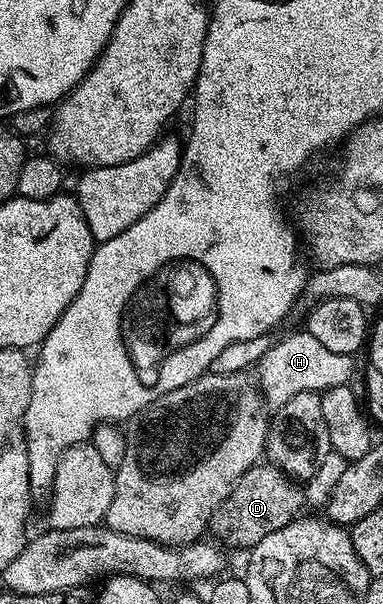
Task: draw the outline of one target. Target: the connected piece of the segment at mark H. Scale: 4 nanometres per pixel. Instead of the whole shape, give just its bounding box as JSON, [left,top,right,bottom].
[260,331,355,411]

